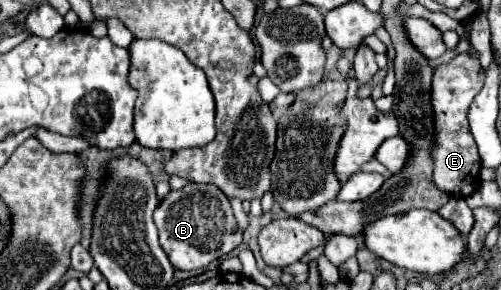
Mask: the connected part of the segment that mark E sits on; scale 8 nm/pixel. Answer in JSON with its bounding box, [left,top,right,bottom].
[434,55,484,197]

